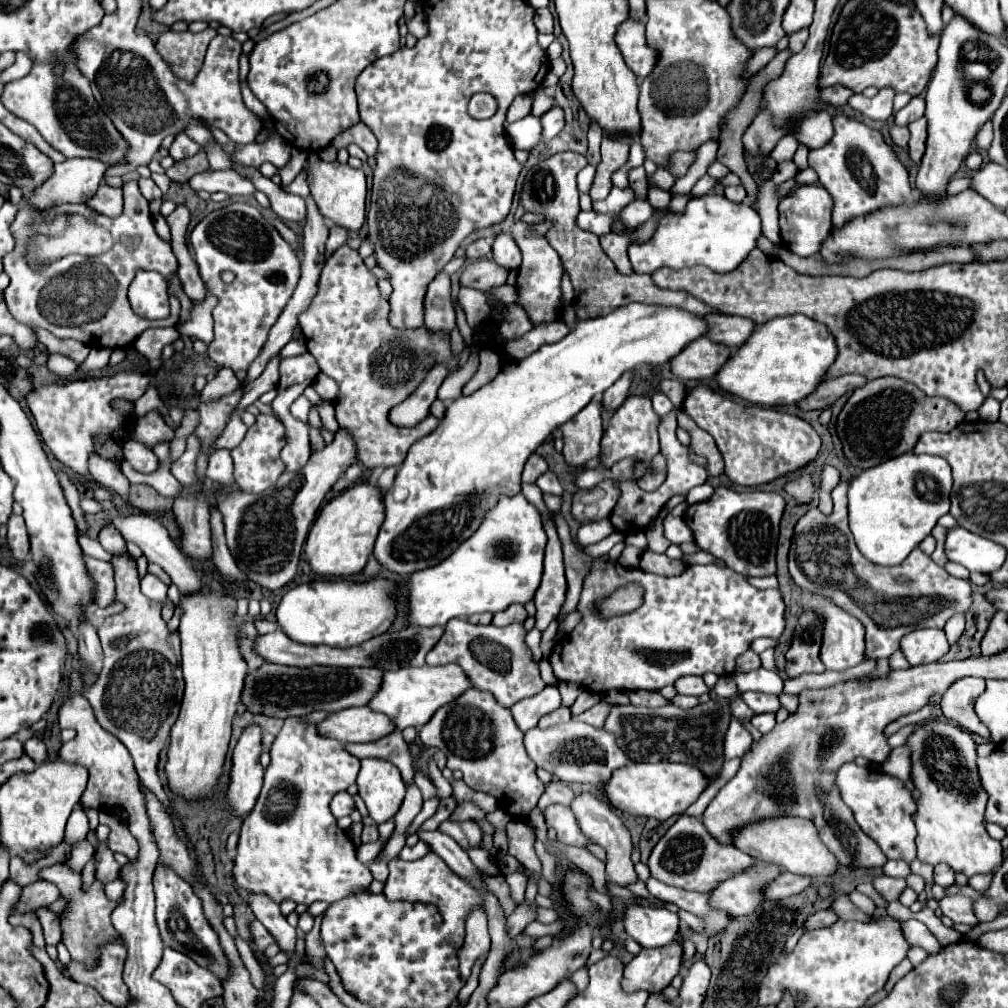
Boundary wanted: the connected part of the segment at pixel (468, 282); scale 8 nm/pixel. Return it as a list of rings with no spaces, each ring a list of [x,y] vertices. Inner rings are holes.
[[[477,260],[473,264],[467,264],[461,272],[461,286],[469,286],[481,292],[489,292],[495,286],[503,286],[507,280],[507,270],[503,270],[501,266],[495,266],[493,260]]]

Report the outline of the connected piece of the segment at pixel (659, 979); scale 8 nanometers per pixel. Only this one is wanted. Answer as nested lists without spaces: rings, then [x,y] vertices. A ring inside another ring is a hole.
[[[675,938],[671,944],[647,950],[643,948],[627,966],[623,974],[623,990],[663,990],[671,984],[671,980],[679,974],[681,960],[683,960],[683,948],[679,946],[679,938]]]

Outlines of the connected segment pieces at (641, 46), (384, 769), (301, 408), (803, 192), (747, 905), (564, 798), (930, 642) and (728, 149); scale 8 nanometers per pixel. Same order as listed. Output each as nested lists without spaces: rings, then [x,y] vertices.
[[[627,18],[625,22],[621,22],[617,28],[617,34],[615,34],[615,42],[617,42],[627,66],[639,78],[645,78],[653,72],[653,68],[659,60],[659,52],[647,44],[645,18],[643,20]]]
[[[377,758],[361,760],[357,786],[359,796],[365,800],[369,816],[375,824],[391,820],[405,796],[405,784],[401,780],[399,768]]]
[[[299,396],[299,398],[297,398],[293,404],[291,404],[291,414],[293,414],[297,420],[301,420],[301,422],[307,422],[309,408],[311,408],[309,400],[307,400],[305,396]]]
[[[817,184],[799,186],[791,194],[787,194],[779,204],[779,226],[781,226],[783,246],[799,256],[817,254],[821,250],[821,244],[829,236],[831,210],[833,210],[833,198],[823,186]]]
[[[755,862],[755,870],[739,874],[739,878],[729,878],[722,882],[712,893],[710,904],[717,910],[723,910],[729,916],[751,914],[759,902],[763,902],[763,888],[767,882],[777,878],[781,872],[775,864]]]
[[[551,780],[549,784],[545,784],[545,792],[543,792],[543,796],[539,798],[539,808],[545,810],[549,804],[555,804],[555,802],[571,804],[573,798],[575,798],[575,794],[573,794],[573,790],[567,786],[567,782]]]
[[[923,628],[907,634],[901,640],[901,652],[905,654],[911,666],[929,664],[929,662],[937,662],[949,652],[949,642],[943,630]]]
[[[783,50],[783,52],[779,52],[763,70],[759,70],[753,78],[751,78],[751,82],[749,82],[749,88],[747,88],[747,92],[743,94],[743,98],[741,98],[741,102],[725,116],[725,122],[723,122],[723,126],[721,126],[721,136],[719,136],[719,140],[721,140],[721,146],[719,146],[719,154],[717,154],[717,160],[719,162],[723,162],[723,164],[727,164],[729,166],[729,170],[731,172],[735,172],[741,180],[743,180],[743,184],[745,184],[745,190],[747,190],[747,200],[749,202],[755,202],[755,190],[757,190],[757,182],[751,178],[751,174],[747,172],[747,166],[745,166],[745,158],[743,158],[743,142],[741,142],[741,138],[743,138],[743,132],[747,130],[747,126],[751,124],[751,120],[755,118],[755,114],[757,114],[757,106],[759,106],[759,98],[763,96],[763,88],[767,86],[767,82],[769,80],[773,80],[775,76],[781,76],[781,72],[783,72],[783,68],[785,68],[785,62],[789,60],[789,50]]]

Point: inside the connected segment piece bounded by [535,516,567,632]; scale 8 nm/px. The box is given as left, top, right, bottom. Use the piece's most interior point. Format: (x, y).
(551, 594)

